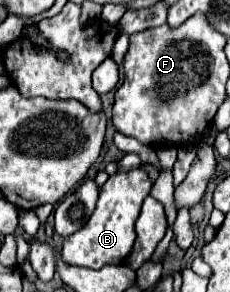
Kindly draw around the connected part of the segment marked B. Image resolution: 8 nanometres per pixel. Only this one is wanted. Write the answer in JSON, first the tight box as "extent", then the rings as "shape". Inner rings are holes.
{"extent":[61,167,153,269],"shape":[[[135,167],[129,171],[117,169],[117,173],[111,175],[99,189],[97,209],[93,211],[87,225],[79,229],[79,233],[73,233],[63,241],[61,259],[67,265],[89,267],[89,269],[101,269],[103,265],[121,265],[133,249],[135,221],[141,213],[145,197],[151,191],[151,185],[153,181],[143,167]]]}

